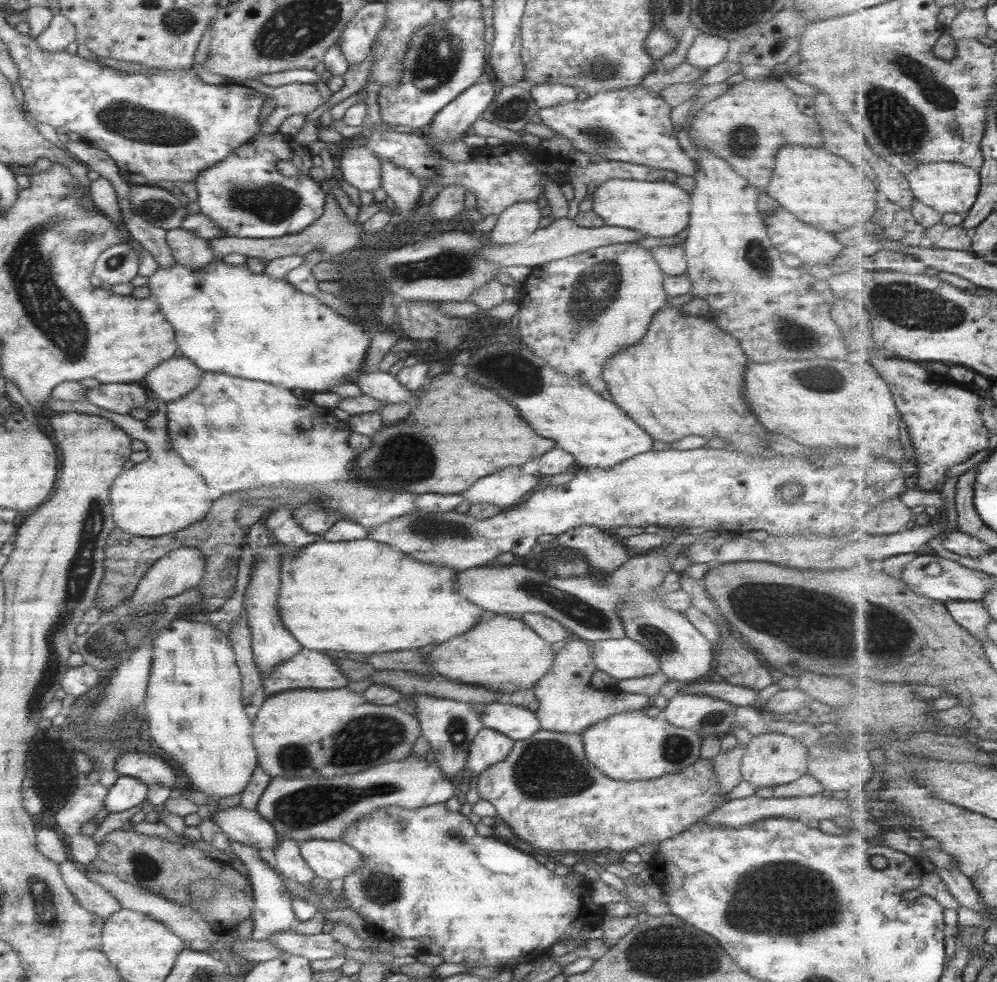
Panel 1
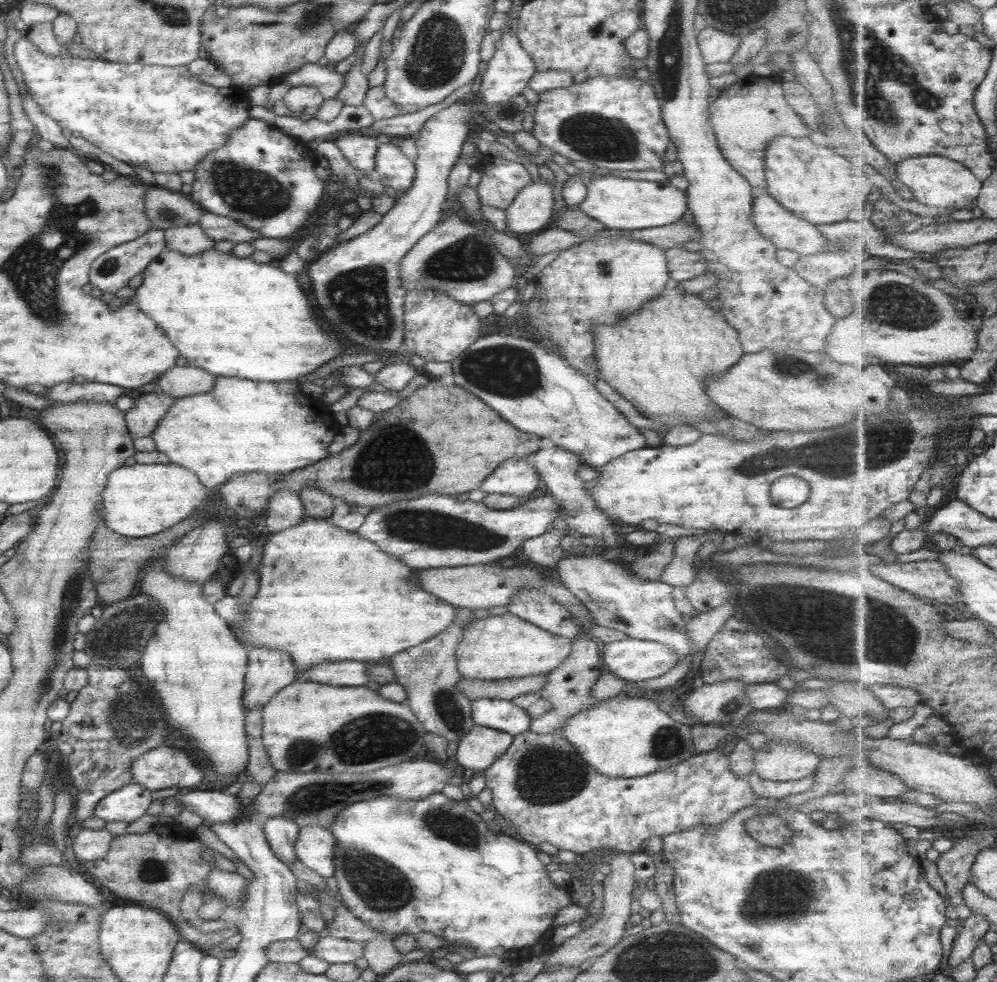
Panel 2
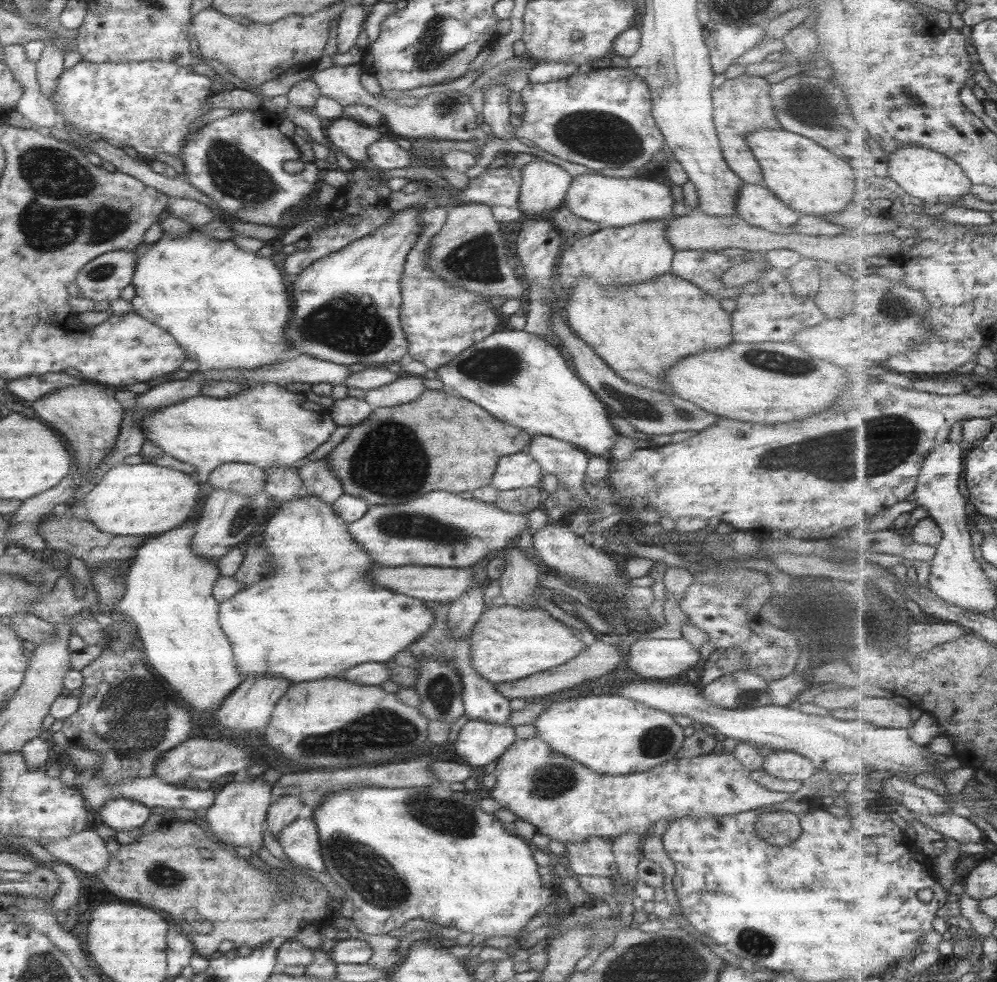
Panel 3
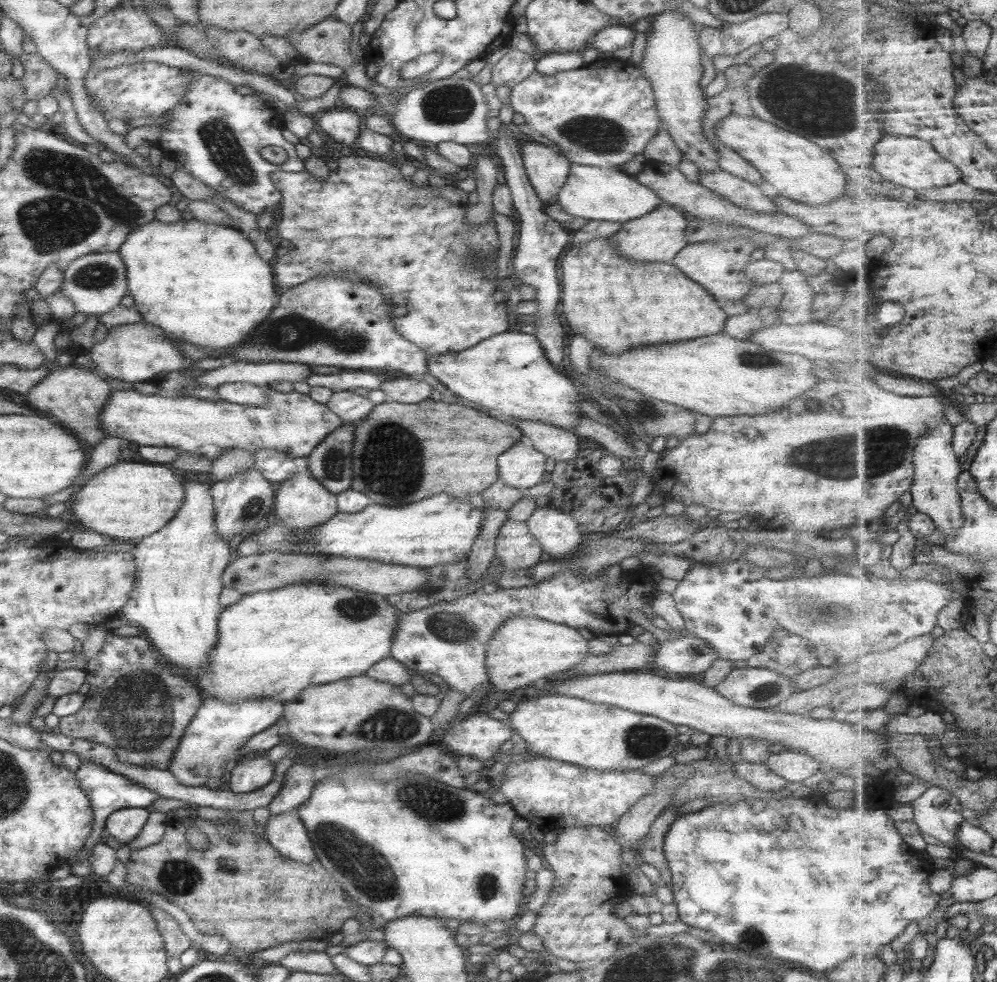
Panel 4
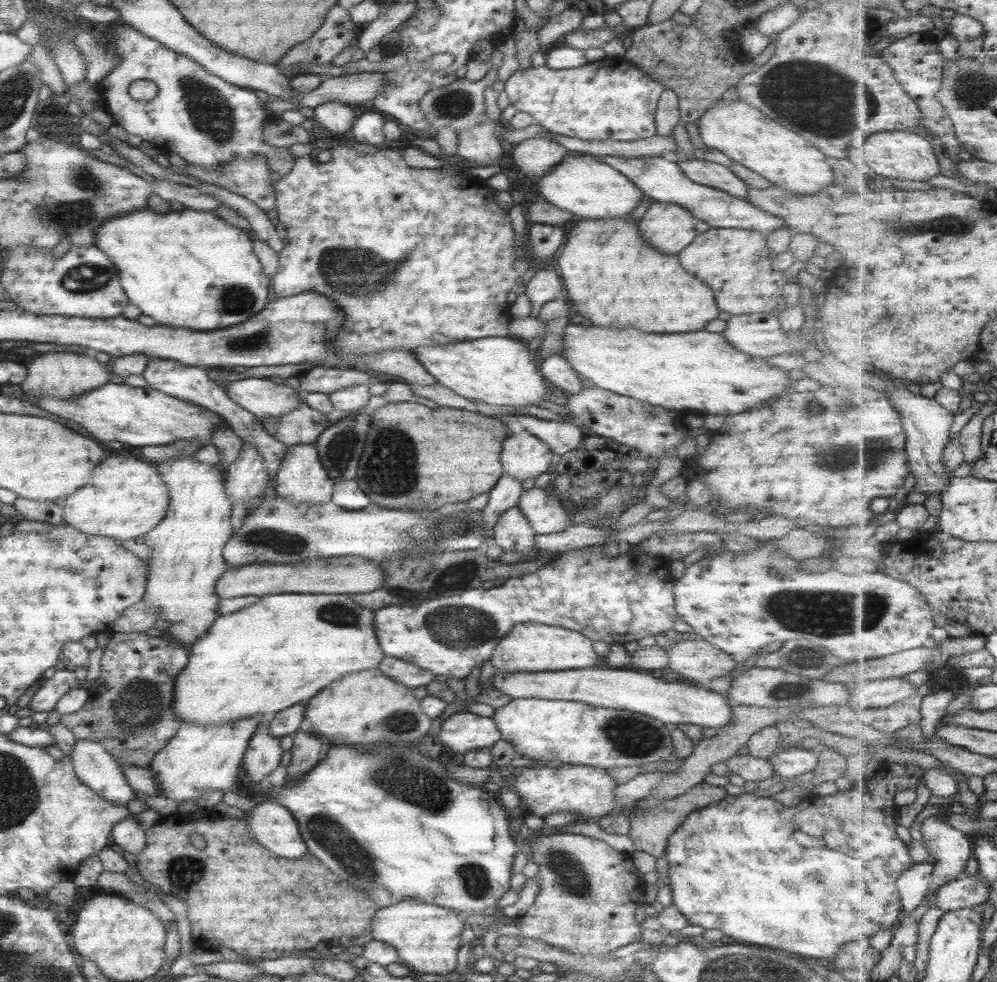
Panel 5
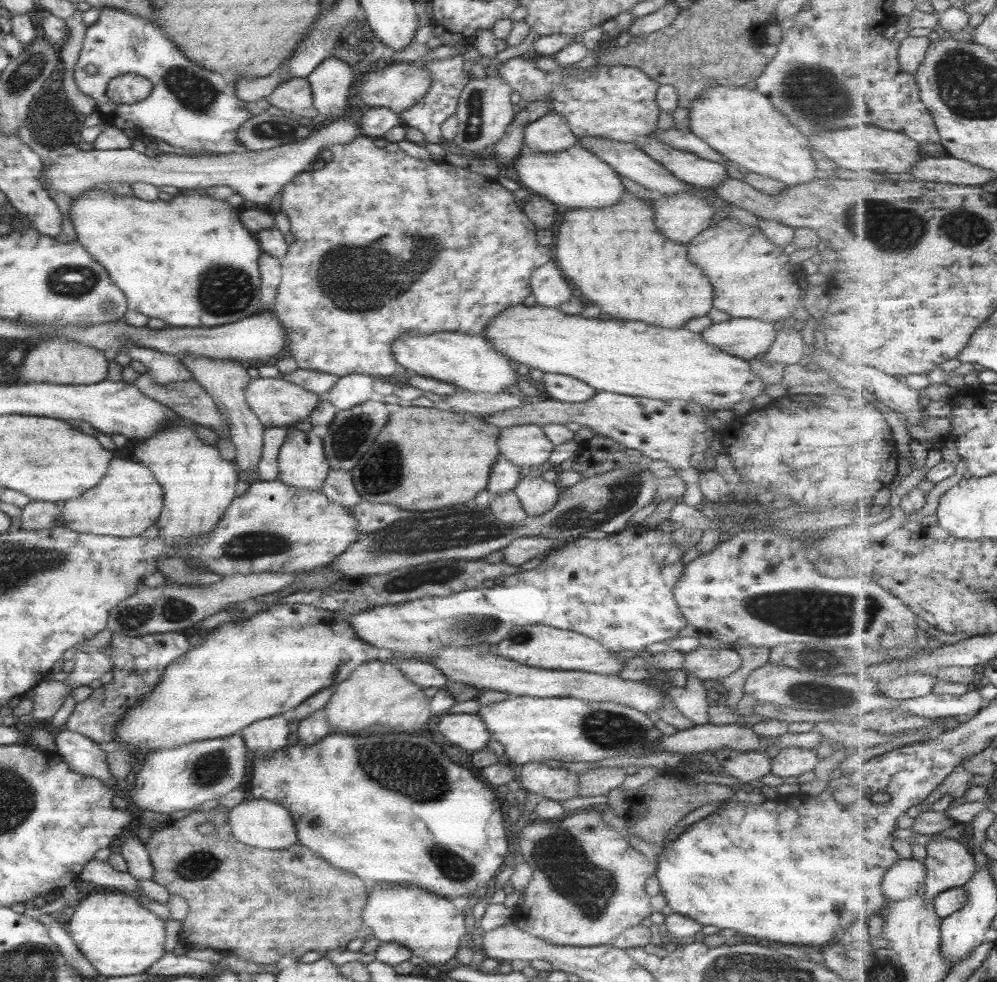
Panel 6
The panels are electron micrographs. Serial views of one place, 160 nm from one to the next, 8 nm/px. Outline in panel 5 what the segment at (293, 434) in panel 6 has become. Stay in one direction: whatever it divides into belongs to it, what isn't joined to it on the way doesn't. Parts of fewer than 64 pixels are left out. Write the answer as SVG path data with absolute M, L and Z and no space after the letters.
M297 444L297 446L289 447L285 450L285 457L279 462L279 467L275 470L273 494L284 498L289 504L317 505L330 502L334 483L325 475L325 470L322 468L314 444Z

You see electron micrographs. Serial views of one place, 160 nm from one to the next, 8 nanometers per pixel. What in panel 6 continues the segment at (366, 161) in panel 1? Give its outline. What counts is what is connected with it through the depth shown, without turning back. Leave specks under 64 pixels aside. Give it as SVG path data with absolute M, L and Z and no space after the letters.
M334 56L322 60L305 78L318 119L349 114L347 96L355 74L352 66Z

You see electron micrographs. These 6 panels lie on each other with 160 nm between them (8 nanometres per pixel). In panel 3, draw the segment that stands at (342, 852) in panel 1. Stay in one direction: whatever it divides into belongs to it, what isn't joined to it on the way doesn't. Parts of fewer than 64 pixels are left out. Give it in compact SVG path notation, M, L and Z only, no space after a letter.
M306 817L290 822L277 836L283 849L283 856L298 868L309 868L324 872L326 868L321 858L318 834L313 819Z

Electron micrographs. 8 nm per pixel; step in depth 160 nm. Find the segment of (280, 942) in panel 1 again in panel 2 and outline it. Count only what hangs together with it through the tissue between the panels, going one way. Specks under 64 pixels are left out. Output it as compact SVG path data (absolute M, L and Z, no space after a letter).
M322 934L315 948L311 948L313 957L331 964L353 964L363 956L363 943L332 938Z

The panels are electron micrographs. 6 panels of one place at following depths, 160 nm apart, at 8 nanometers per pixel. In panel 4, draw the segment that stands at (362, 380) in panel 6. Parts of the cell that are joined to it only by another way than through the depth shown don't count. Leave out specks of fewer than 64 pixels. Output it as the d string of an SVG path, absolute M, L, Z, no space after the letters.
M337 391L328 398L326 406L341 422L357 424L369 414L373 404L367 397L351 391Z

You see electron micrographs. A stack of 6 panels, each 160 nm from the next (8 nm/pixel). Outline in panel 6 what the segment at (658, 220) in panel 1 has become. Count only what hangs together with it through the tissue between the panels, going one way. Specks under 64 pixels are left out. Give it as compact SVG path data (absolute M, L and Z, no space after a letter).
M523 145L513 160L515 172L523 184L555 206L567 209L605 208L617 204L624 193L618 174L591 151L575 145L562 150L541 154Z

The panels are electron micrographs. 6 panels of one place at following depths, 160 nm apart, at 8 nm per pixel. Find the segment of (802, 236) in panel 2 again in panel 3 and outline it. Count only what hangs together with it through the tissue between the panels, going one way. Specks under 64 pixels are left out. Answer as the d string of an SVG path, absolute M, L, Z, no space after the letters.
M742 183L735 201L735 216L749 226L775 234L789 234L800 214L773 196L763 185Z

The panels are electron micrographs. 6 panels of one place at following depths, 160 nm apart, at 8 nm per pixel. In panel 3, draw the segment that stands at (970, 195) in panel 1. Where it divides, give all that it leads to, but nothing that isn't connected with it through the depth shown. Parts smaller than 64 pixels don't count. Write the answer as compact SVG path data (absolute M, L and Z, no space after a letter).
M904 144L897 152L889 153L890 161L889 161L889 168L890 168L890 176L889 181L890 185L889 188L893 188L893 190L887 191L895 191L895 188L901 188L901 191L907 191L909 194L916 196L917 198L922 198L924 205L933 205L933 204L943 204L943 202L951 202L951 200L958 200L961 196L965 196L965 194L969 194L969 190L971 190L971 186L973 186L972 178L969 178L969 175L963 170L963 167L960 163L955 162L952 158L945 156L935 150L931 150L928 147L921 147L915 144Z

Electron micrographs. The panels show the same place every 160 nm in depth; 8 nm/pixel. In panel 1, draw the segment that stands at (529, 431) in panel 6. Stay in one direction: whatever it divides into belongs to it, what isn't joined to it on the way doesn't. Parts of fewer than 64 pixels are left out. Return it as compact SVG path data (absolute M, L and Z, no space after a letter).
M517 466L505 467L495 474L479 478L473 486L459 492L470 505L491 505L501 510L516 507L535 490L538 477L521 473Z

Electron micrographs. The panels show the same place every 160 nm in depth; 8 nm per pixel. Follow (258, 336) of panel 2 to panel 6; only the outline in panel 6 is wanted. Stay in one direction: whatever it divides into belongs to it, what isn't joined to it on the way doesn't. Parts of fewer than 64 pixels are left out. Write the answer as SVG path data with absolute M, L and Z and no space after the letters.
M204 189L181 191L181 193L173 195L171 201L161 201L160 197L153 202L147 202L144 199L133 196L110 194L110 192L103 190L89 190L77 197L73 197L69 207L69 216L76 234L75 241L85 252L89 253L89 256L95 262L98 262L105 269L111 282L123 293L127 309L144 314L147 318L157 318L157 320L164 322L166 327L203 329L235 322L240 318L255 314L261 308L260 274L258 273L258 256L261 250L255 233L249 232L241 224L238 211L236 207L229 206L227 202L209 198L207 194L204 194Z

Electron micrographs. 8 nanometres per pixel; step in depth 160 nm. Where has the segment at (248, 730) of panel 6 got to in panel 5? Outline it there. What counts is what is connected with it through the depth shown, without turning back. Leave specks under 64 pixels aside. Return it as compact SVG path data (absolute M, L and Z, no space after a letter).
M262 714L257 729L248 740L241 762L247 778L251 784L258 783L264 776L267 776L279 764L281 758L281 747L279 738L273 738L269 730L269 722L273 714Z

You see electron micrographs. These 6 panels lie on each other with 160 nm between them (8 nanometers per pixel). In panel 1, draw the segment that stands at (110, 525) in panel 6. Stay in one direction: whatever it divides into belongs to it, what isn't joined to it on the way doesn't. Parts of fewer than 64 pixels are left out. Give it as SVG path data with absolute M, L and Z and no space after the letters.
M48 398L46 408L55 414L73 411L106 418L117 428L125 431L129 439L145 444L147 458L135 464L133 468L121 472L113 480L108 491L113 520L119 530L135 537L163 536L200 522L209 511L211 500L207 496L207 486L201 476L186 466L177 454L173 454L169 446L168 432L167 429L165 430L165 410L161 408L161 404L159 404L159 412L149 414L145 420L136 420L127 414L118 415L85 401L69 403Z

